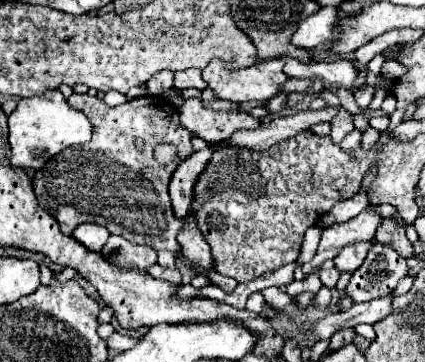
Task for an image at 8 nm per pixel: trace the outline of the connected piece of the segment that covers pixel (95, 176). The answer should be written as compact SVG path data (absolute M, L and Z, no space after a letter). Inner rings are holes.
M73 94L67 102L87 114L93 136L83 146L69 146L59 152L35 172L33 188L39 204L51 210L63 234L71 234L83 222L93 222L129 242L145 244L153 250L179 252L177 232L185 218L173 216L167 186L177 164L193 154L193 146L191 134L179 122L177 108L159 96L135 98L115 108L89 94ZM163 142L179 150L179 156L169 166L161 166L153 158L153 148Z

